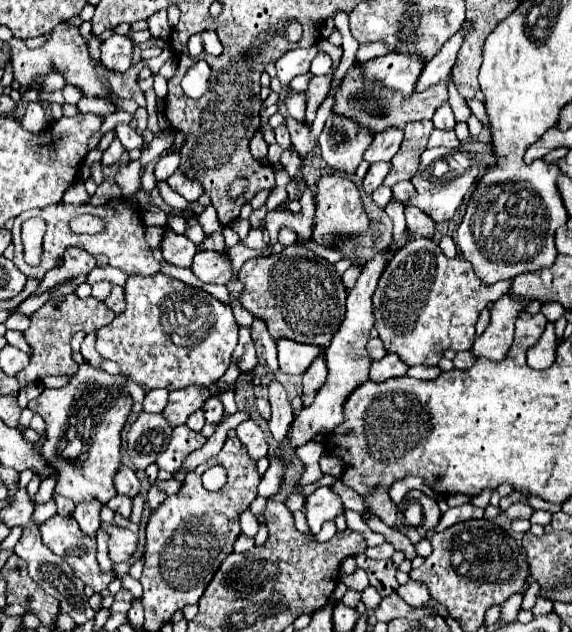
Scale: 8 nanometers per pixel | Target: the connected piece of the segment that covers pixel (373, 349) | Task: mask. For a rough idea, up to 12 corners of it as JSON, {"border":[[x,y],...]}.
{"border":[[379,337],[369,339],[369,355],[373,361],[387,353]]}

